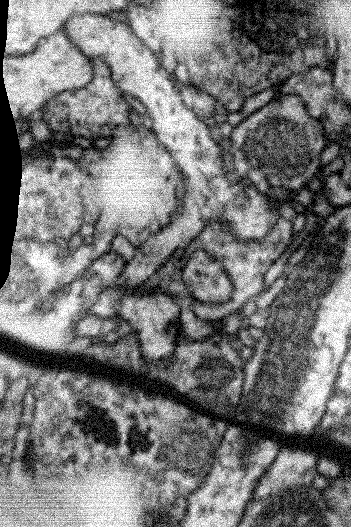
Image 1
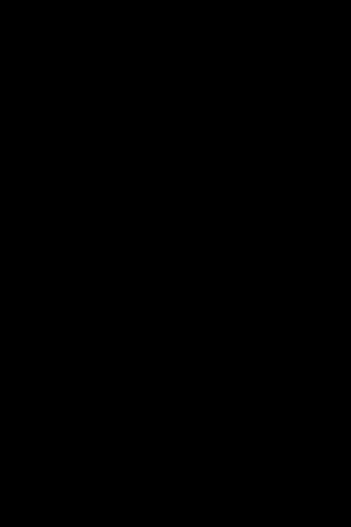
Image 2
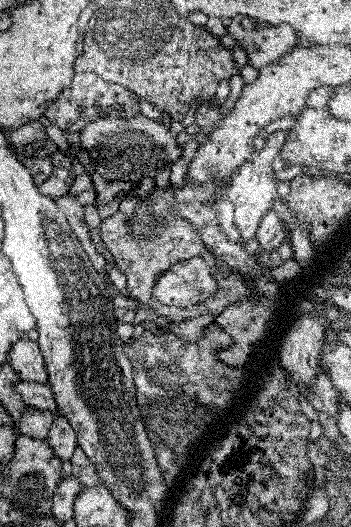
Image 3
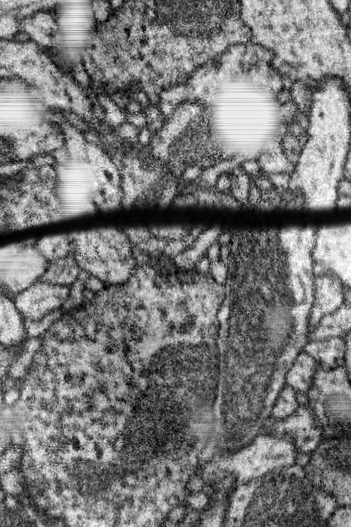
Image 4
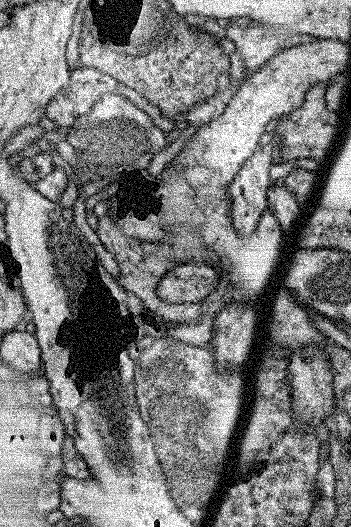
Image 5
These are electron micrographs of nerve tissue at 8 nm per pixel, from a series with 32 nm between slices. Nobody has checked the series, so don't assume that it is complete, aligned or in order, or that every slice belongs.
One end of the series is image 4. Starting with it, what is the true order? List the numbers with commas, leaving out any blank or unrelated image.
4, 3, 1, 5

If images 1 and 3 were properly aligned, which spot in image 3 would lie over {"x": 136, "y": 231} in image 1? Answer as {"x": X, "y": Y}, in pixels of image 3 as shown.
{"x": 272, "y": 255}

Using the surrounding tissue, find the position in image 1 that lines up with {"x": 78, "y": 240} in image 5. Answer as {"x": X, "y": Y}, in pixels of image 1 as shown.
{"x": 309, "y": 247}

